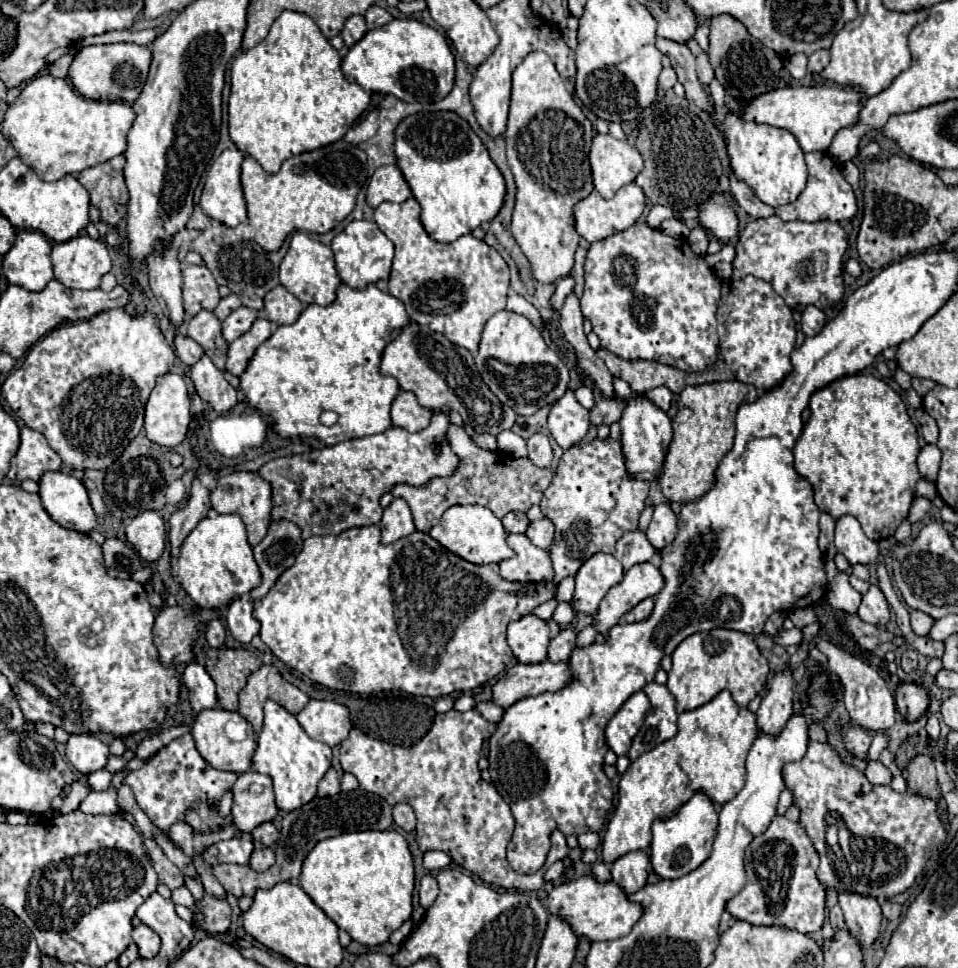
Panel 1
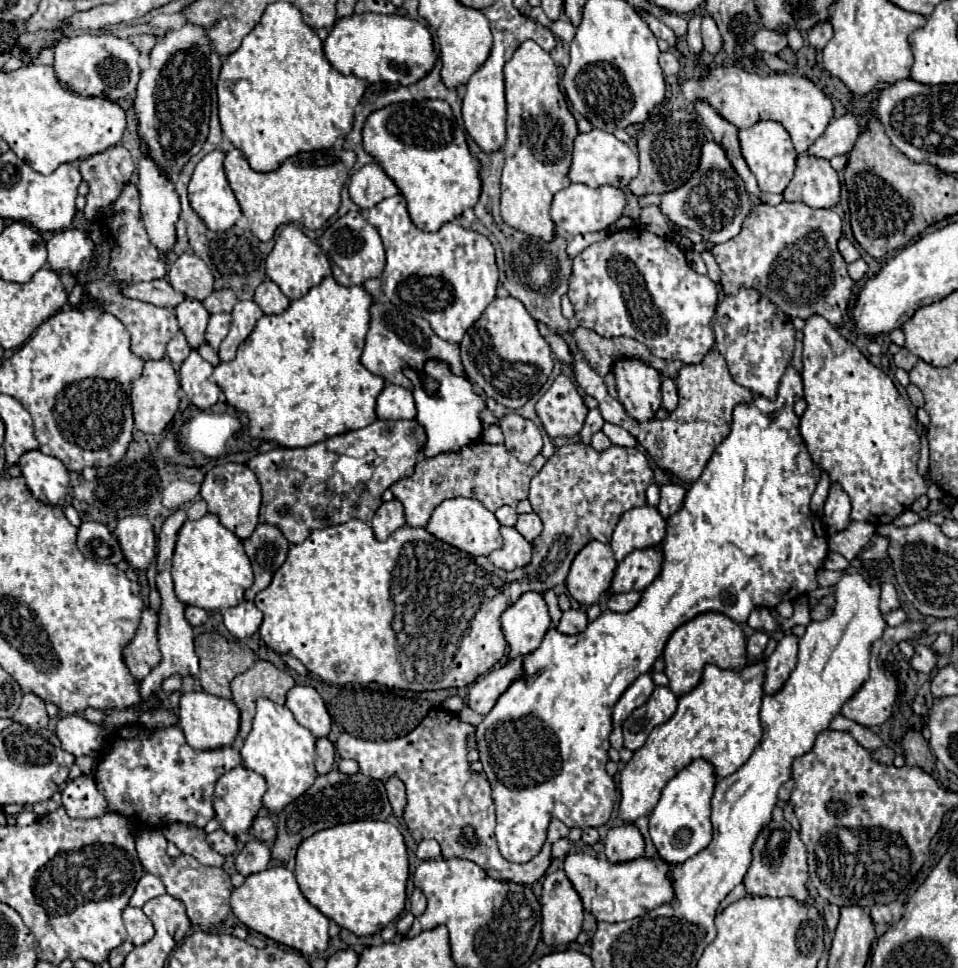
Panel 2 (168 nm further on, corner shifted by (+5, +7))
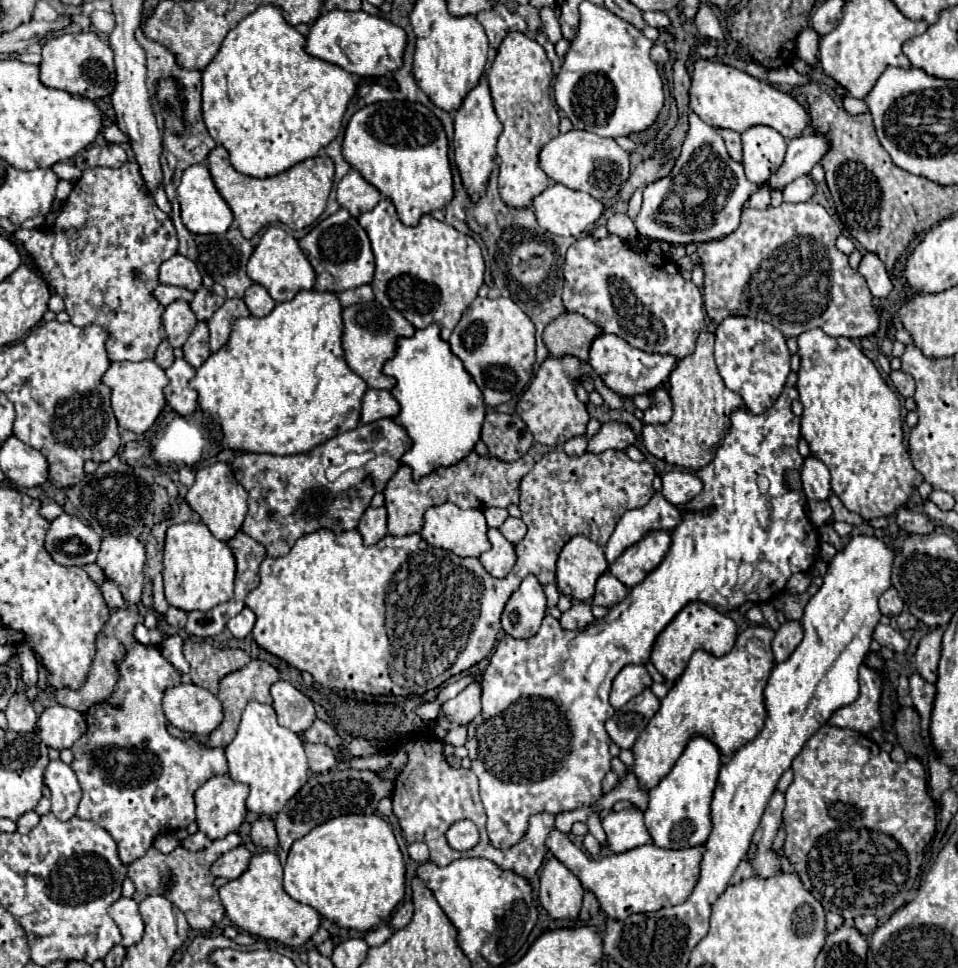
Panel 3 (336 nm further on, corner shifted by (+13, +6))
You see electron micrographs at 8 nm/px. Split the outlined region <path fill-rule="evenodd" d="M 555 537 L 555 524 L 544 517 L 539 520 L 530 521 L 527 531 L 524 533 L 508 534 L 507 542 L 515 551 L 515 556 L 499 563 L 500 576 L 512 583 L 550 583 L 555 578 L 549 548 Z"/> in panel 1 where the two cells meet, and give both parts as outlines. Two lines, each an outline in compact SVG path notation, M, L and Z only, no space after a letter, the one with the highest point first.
M547 517L530 521L524 533L535 546L548 551L555 537L555 524Z
M511 533L507 537L508 545L515 551L515 556L499 563L500 576L512 583L550 583L555 578L549 551L538 548L525 536L525 533Z

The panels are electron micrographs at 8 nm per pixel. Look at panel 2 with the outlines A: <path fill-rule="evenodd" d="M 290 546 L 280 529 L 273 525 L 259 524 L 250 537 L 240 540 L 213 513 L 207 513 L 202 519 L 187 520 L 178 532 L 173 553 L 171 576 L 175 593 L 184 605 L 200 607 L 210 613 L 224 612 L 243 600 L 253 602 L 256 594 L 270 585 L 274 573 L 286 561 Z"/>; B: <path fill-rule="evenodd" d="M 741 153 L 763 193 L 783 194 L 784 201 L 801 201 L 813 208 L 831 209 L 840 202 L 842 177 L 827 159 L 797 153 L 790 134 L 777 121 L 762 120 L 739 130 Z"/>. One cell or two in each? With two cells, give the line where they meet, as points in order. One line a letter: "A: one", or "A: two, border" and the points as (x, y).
A: two, border (242, 540), (241, 545), (249, 560), (253, 574), (252, 583), (244, 593), (245, 599)
B: two, border (799, 154), (796, 158), (793, 174), (783, 189), (783, 193)

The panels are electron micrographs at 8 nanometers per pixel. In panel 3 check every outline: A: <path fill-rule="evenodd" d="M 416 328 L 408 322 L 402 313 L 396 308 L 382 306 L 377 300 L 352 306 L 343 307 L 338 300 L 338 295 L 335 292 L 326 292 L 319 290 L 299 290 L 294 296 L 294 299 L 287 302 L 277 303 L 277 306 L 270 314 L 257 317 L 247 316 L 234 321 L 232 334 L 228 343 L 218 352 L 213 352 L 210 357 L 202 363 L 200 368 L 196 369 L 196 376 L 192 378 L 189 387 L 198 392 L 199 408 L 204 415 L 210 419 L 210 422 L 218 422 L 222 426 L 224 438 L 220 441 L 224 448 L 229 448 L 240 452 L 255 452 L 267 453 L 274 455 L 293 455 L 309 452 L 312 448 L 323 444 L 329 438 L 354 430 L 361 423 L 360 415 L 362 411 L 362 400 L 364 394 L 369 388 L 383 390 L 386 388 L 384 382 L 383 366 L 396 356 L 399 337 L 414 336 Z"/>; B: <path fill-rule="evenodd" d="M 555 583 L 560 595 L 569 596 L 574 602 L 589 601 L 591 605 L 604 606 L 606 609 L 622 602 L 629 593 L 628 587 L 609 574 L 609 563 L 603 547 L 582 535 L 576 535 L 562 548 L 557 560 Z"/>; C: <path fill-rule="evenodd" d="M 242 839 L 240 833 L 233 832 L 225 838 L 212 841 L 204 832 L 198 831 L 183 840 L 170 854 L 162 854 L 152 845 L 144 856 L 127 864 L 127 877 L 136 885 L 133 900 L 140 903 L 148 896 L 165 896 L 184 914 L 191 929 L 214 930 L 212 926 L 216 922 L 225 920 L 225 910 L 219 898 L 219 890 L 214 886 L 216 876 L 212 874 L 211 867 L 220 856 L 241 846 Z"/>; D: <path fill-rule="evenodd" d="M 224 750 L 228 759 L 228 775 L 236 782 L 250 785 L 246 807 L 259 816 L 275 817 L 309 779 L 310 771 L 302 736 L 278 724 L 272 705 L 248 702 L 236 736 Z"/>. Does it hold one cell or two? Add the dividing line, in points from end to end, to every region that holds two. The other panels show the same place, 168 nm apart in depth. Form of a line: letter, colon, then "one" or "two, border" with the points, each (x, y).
A: two, border (344, 307), (341, 313), (343, 321), (341, 344), (344, 360), (369, 387)
B: two, border (608, 571), (595, 582), (593, 596), (590, 601)
C: two, border (212, 841), (209, 846), (198, 851), (191, 851), (180, 845)
D: one

